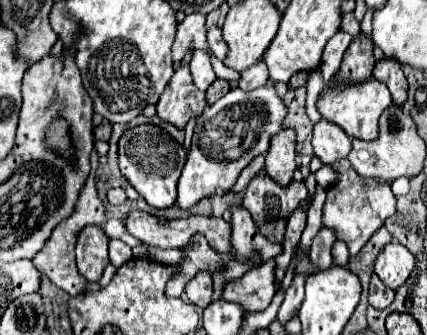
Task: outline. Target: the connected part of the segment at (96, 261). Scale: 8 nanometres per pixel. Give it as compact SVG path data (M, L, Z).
M89 225L85 227L77 237L77 269L79 273L91 281L97 283L109 265L109 237L101 227Z

